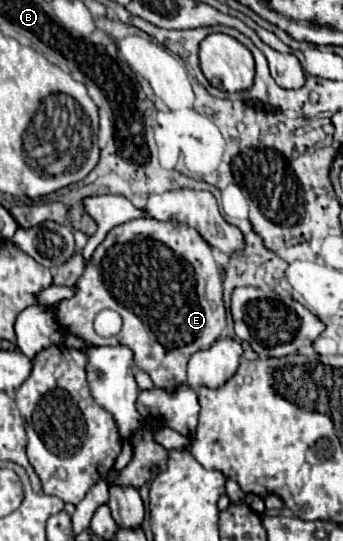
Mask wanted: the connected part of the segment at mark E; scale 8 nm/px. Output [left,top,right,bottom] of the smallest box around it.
[54,219,226,393]

